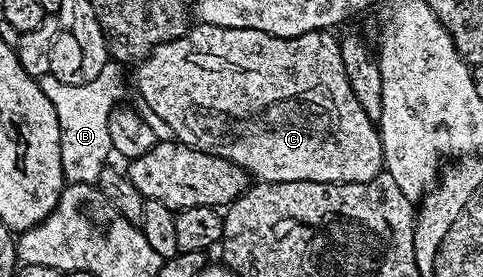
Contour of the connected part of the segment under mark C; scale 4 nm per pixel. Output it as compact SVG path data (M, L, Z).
M196 23L178 39L154 47L152 52L135 66L135 69L136 89L140 92L141 99L148 104L147 112L155 120L170 127L175 140L181 141L183 145L194 147L198 151L206 151L210 155L230 159L238 167L247 171L257 182L306 180L318 183L366 183L384 169L380 130L377 122L366 115L366 111L362 109L361 103L358 103L354 91L351 90L350 79L346 77L346 69L343 67L340 54L340 43L335 32L315 29L297 37L272 37L269 33L262 31Z

